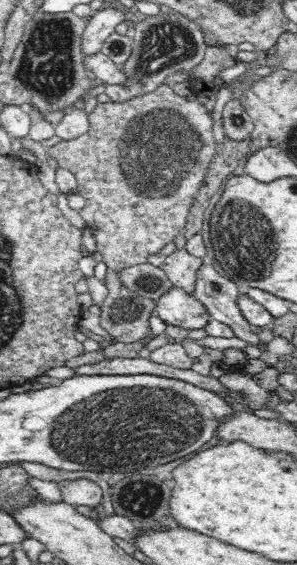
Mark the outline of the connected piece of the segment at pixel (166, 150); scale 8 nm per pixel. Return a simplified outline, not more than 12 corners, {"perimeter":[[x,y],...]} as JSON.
{"perimeter":[[197,100],[98,103],[47,149],[107,265],[100,326],[149,332],[115,274],[186,224],[215,158]]}

